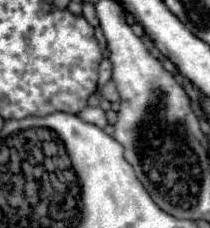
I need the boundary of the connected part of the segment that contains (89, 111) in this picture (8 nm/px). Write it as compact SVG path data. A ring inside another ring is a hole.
M85 107L81 113L77 113L83 121L87 123L93 123L97 127L105 127L107 125L107 117L105 117L105 111L101 107Z

